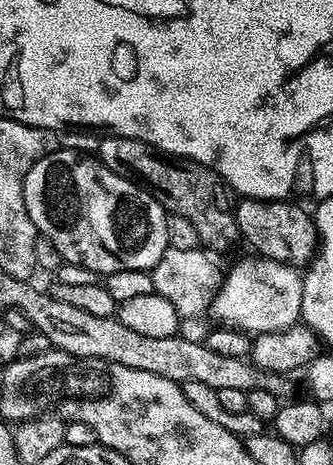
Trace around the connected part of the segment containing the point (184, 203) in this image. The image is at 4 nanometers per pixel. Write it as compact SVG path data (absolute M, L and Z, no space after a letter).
M119 136L104 137L108 138L100 142L100 163L118 176L135 179L160 201L168 214L190 220L190 224L194 224L198 231L201 247L209 251L228 250L238 242L233 191L210 167L192 162L188 158L165 156L142 140Z

